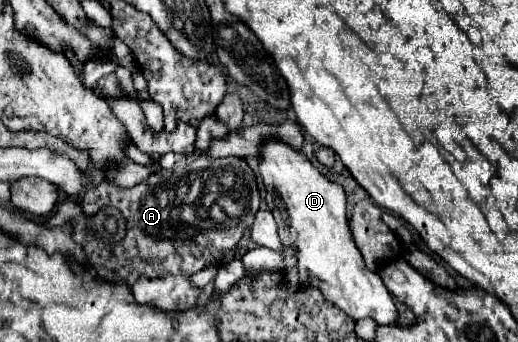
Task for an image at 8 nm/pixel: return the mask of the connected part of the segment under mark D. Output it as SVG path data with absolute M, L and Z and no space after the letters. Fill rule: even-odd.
M274 139L262 145L260 173L266 185L268 209L280 229L280 241L282 245L296 249L300 283L320 289L330 303L354 321L372 317L378 325L396 325L398 309L394 299L380 275L366 267L352 237L344 189L326 179L300 151Z

